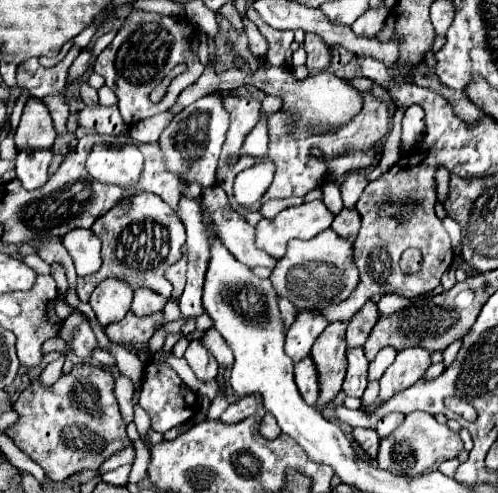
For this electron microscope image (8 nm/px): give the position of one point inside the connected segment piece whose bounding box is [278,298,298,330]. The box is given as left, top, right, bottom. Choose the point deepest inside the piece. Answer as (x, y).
(287, 311)

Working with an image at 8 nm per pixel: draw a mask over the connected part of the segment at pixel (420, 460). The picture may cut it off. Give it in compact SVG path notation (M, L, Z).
M412 412L388 438L380 442L376 462L380 468L386 468L398 476L420 476L436 470L444 460L456 458L462 448L464 442L460 440L458 432L452 432L446 424L438 424L436 418L428 412Z

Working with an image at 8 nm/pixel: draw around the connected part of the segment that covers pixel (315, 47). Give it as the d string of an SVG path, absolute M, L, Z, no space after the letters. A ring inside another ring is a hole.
M308 32L306 40L304 40L304 50L308 54L306 66L308 66L310 74L324 72L330 66L330 50L326 44L322 44L322 40L318 40L318 36Z

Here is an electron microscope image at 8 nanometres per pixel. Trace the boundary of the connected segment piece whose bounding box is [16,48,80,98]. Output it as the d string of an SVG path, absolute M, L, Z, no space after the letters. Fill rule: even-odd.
M72 48L68 52L68 56L54 68L40 66L38 58L26 60L24 64L18 66L18 74L16 74L18 86L24 88L34 98L46 98L54 92L64 90L64 86L68 82L68 68L72 66L72 62L78 54L80 54L80 50Z

